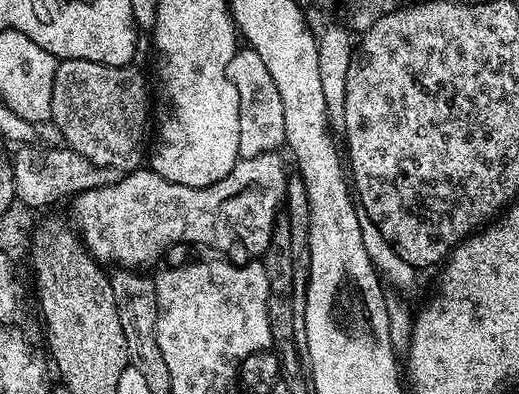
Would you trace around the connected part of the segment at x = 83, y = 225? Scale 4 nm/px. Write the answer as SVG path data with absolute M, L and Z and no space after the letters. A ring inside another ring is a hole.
M280 151L268 152L267 154L259 154L255 158L247 158L246 160L238 159L237 165L231 170L231 174L227 174L227 178L223 178L219 182L215 182L211 186L203 186L202 188L192 188L191 186L179 186L179 182L167 182L167 178L163 178L152 167L141 166L136 171L130 171L128 174L117 178L113 184L103 185L101 188L87 190L72 197L73 216L71 215L71 223L81 240L85 244L85 249L97 259L97 263L102 266L116 266L117 268L127 268L130 270L148 269L148 264L153 264L160 258L165 248L169 248L172 244L198 244L201 248L214 248L214 253L223 254L224 259L235 264L247 264L257 262L262 259L265 252L268 251L270 244L273 242L273 228L277 225L279 213L282 211L285 202L285 181L287 179L287 171L285 172L285 164L281 161L282 153Z

